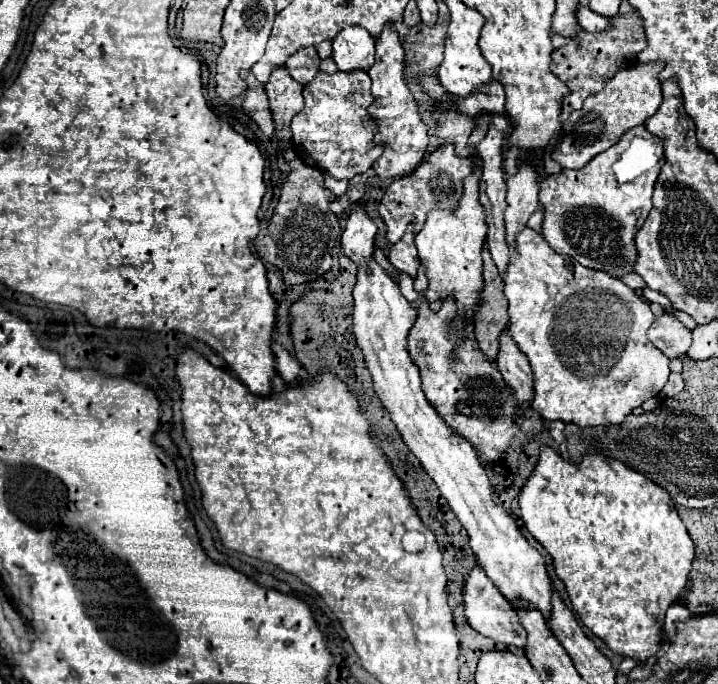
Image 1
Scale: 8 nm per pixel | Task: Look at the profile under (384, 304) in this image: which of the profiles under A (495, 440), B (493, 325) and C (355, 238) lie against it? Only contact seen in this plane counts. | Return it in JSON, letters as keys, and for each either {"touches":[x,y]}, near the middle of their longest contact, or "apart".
{"A":{"touches":[431,403]},"B":"apart","C":{"touches":[367,265]}}

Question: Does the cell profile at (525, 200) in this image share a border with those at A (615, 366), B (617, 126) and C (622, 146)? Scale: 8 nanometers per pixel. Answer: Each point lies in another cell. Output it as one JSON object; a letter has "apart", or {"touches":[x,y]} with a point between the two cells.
{"A":{"touches":[516,236]},"B":"apart","C":{"touches":[538,192]}}

